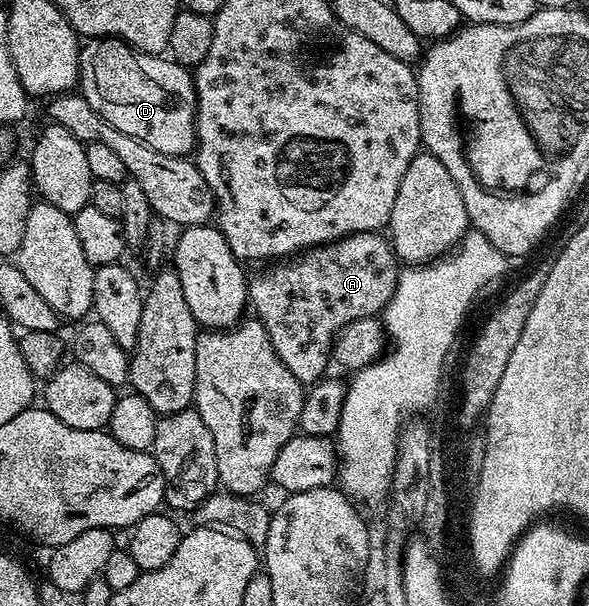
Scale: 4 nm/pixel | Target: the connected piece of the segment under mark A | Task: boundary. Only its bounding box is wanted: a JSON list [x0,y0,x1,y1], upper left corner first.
[248,233,401,384]

